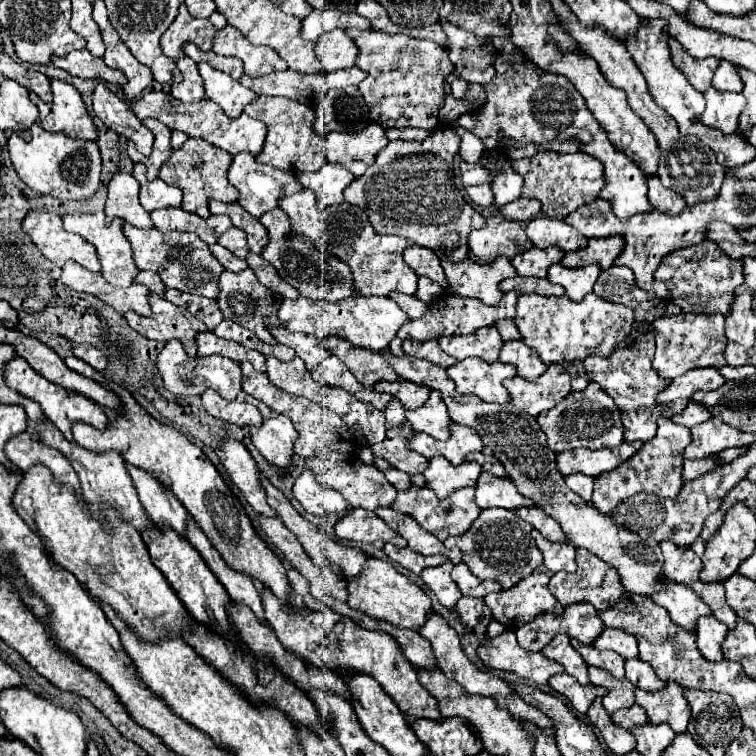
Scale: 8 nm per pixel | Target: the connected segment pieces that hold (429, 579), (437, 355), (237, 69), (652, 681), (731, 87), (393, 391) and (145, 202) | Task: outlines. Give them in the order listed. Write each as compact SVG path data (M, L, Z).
M444 561L444 565L438 567L428 567L422 571L422 581L428 585L428 589L438 597L438 601L446 607L446 609L454 609L456 601L462 597L460 589L456 587L456 583L450 577L454 563L452 561Z
M404 341L404 343L402 343L402 349L404 349L404 353L408 353L408 355L412 355L412 357L432 361L432 363L444 367L444 369L448 369L450 365L456 363L454 357L448 357L448 355L440 349L438 341Z
M184 43L184 53L186 53L188 57L192 57L196 63L206 61L206 63L210 63L212 67L216 67L218 71L224 71L224 73L232 75L234 79L240 79L240 77L242 77L244 65L242 65L240 59L216 55L214 51L202 51L202 49L198 49L198 47L192 45L192 43Z
M640 659L626 661L626 679L630 679L636 687L640 687L644 691L656 691L656 689L662 689L666 685L664 681L660 681L656 677L654 669Z
M720 61L720 67L714 73L714 87L720 91L742 93L742 79L730 61Z
M398 379L396 383L386 383L386 381L380 381L374 385L376 391L386 391L390 393L392 397L396 397L404 409L418 409L426 403L428 395L430 395L430 389L424 387L424 385L418 385L418 383L410 383L410 381L404 381L404 379Z
M136 163L132 175L138 179L140 183L140 203L146 211L154 211L154 209L162 209L162 207L180 207L182 203L182 193L180 189L176 189L174 185L164 183L162 179L154 179L148 181L146 179L146 169L144 165Z

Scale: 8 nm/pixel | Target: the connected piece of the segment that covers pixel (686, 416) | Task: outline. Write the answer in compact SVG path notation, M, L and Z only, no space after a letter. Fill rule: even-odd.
M690 401L680 415L674 415L674 417L672 417L674 423L686 425L686 427L700 425L700 423L704 423L704 421L708 421L708 419L710 419L708 409L704 409L704 405L696 405L694 401Z

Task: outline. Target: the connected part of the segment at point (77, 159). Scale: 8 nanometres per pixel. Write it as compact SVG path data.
M40 123L30 127L30 139L26 141L22 131L8 135L8 151L18 177L34 191L52 195L58 199L88 199L100 187L100 151L96 141L82 141L68 137L66 133L50 133Z

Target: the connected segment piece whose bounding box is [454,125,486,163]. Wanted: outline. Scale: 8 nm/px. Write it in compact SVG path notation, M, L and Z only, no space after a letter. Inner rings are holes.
M454 127L458 137L460 137L460 157L466 161L466 163L478 163L480 157L486 153L484 149L484 143L480 141L480 137L476 137L474 133L468 133L464 127Z

